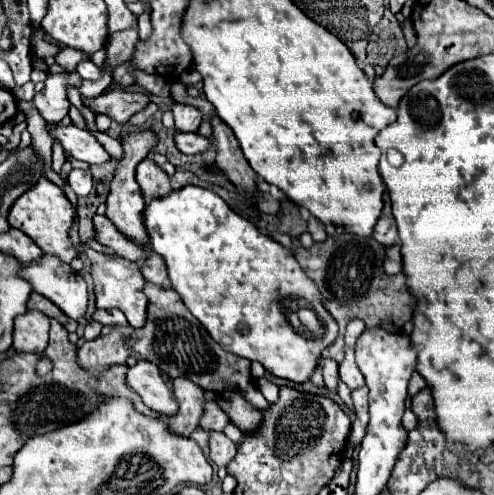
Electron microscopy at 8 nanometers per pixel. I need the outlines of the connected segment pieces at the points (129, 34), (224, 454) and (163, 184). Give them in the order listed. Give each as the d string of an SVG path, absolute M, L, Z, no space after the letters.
M137 29L117 31L117 33L113 33L113 37L109 37L107 61L105 61L105 67L107 67L109 73L115 65L119 65L119 61L125 61L127 55L131 55L135 51L135 41L137 39L139 39Z
M211 431L211 439L209 439L209 447L211 447L211 461L217 467L227 467L227 463L235 457L237 453L237 445L225 435L225 433L215 433Z
M147 157L139 167L137 167L137 183L143 191L143 197L149 199L157 199L157 197L165 197L171 193L171 183L169 183L169 175L155 165L155 161L151 157Z

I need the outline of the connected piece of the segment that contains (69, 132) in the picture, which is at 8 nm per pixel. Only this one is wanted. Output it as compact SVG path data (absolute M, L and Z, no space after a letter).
M75 125L69 127L49 127L49 133L53 135L53 139L61 141L63 149L79 161L85 161L89 165L101 165L111 161L111 155L103 149L103 145L85 129L79 129Z

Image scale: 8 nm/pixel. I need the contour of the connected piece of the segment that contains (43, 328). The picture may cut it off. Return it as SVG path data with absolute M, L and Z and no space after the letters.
M27 311L15 317L13 347L23 353L41 355L49 343L49 317L39 311Z

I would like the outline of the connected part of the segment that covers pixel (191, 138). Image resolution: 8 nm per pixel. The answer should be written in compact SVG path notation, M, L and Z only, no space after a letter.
M177 133L175 135L175 145L185 155L197 155L197 153L205 151L209 147L209 143L211 143L211 139L201 137L197 133Z

